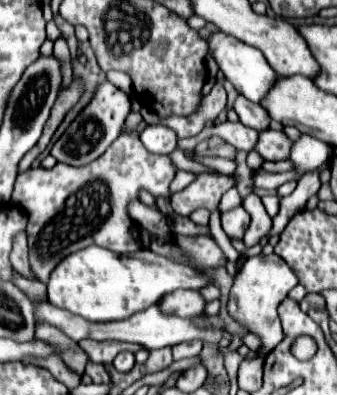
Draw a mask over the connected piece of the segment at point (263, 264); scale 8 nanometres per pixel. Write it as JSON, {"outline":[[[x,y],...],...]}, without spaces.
{"outline":[[[276,253],[266,257],[264,255],[250,257],[240,269],[240,273],[234,277],[234,285],[230,289],[226,309],[234,321],[238,321],[250,333],[260,337],[262,347],[258,351],[258,357],[266,357],[272,351],[272,347],[276,347],[276,343],[280,343],[280,339],[284,337],[276,309],[288,297],[288,291],[292,287],[296,287],[296,275]]]}

